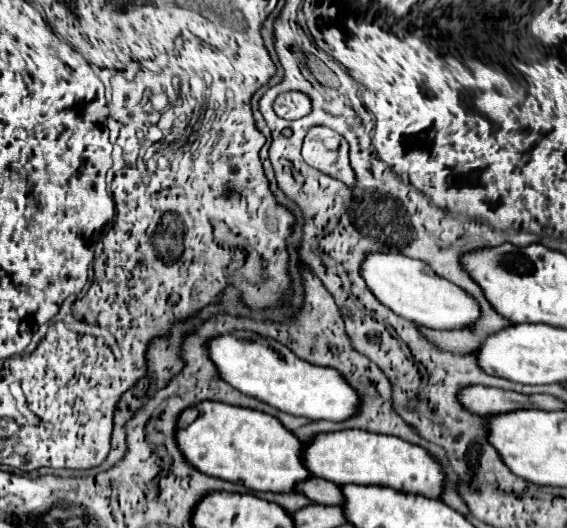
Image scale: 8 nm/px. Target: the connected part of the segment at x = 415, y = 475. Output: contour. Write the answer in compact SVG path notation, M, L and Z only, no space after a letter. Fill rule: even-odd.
M362 429L316 435L314 441L304 449L304 465L312 475L334 481L338 485L384 485L432 499L442 497L446 483L446 475L440 463L426 449L406 443L398 437L368 433Z

